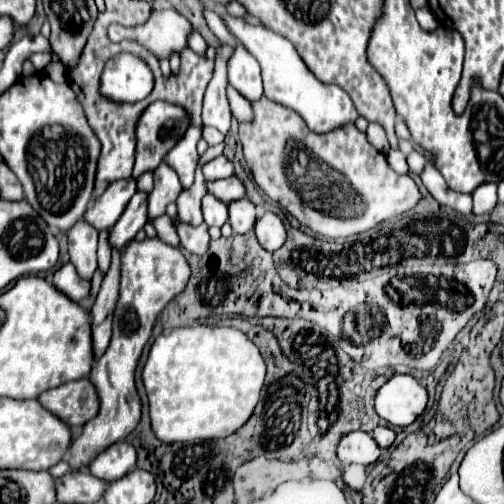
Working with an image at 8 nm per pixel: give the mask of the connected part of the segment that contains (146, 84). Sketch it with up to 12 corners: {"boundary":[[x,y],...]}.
{"boundary":[[133,55],[111,57],[101,95],[137,103],[153,91],[153,71]]}

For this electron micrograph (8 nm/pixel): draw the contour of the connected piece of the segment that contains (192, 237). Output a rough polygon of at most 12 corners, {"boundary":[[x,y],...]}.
{"boundary":[[177,225],[181,247],[203,255],[209,245],[207,225]]}

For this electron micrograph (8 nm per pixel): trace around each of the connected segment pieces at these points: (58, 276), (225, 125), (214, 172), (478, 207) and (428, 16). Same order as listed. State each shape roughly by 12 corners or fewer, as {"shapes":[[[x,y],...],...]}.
{"shapes":[[[71,263],[55,271],[53,285],[75,303],[89,287]],[[217,49],[203,99],[203,125],[231,129],[227,58]],[[225,155],[201,167],[207,181],[231,177],[233,163]],[[497,183],[473,193],[473,213],[489,213],[497,203]],[[429,7],[417,9],[417,21],[425,31],[437,29]]]}

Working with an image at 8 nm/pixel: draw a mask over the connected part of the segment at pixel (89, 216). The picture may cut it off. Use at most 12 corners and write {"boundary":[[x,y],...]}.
{"boundary":[[113,181],[83,215],[97,231],[113,227],[137,189]]}

